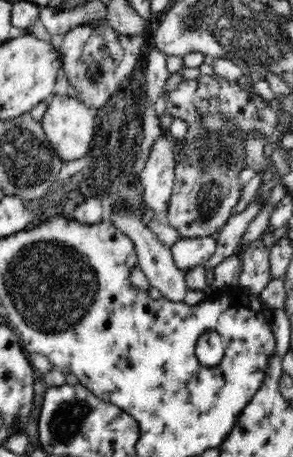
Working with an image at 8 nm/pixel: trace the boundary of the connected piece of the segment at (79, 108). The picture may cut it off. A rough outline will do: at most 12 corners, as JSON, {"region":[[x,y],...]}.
{"region":[[55,96],[40,122],[64,162],[90,152],[93,117]]}

